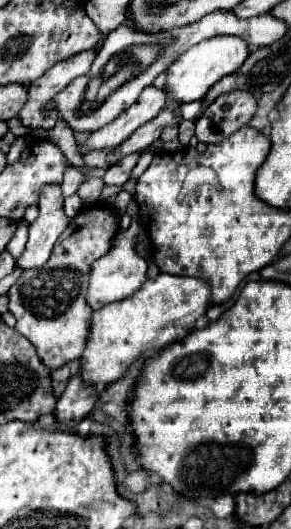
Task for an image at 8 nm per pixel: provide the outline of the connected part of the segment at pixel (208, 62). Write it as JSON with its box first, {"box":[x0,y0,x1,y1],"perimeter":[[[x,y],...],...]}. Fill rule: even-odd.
{"box":[165,36,249,102],"perimeter":[[[213,36],[203,40],[201,44],[195,44],[189,48],[185,54],[181,54],[171,66],[167,74],[167,84],[165,90],[169,92],[169,98],[175,98],[177,102],[193,102],[203,98],[209,88],[219,82],[223,76],[235,72],[241,68],[241,64],[249,56],[249,44],[241,36]]]}

